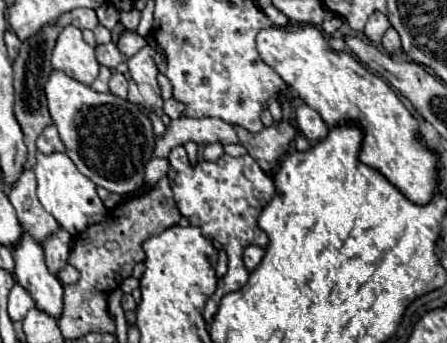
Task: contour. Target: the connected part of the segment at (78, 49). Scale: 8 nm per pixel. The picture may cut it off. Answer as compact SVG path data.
M65 26L59 34L57 44L53 48L51 64L55 70L61 70L87 86L97 78L99 72L95 50L85 44L81 30L75 26Z

